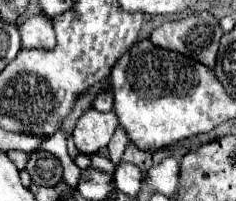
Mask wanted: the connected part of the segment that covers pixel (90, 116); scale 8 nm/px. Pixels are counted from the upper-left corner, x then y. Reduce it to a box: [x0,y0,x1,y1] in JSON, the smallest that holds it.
[72,109,118,155]

